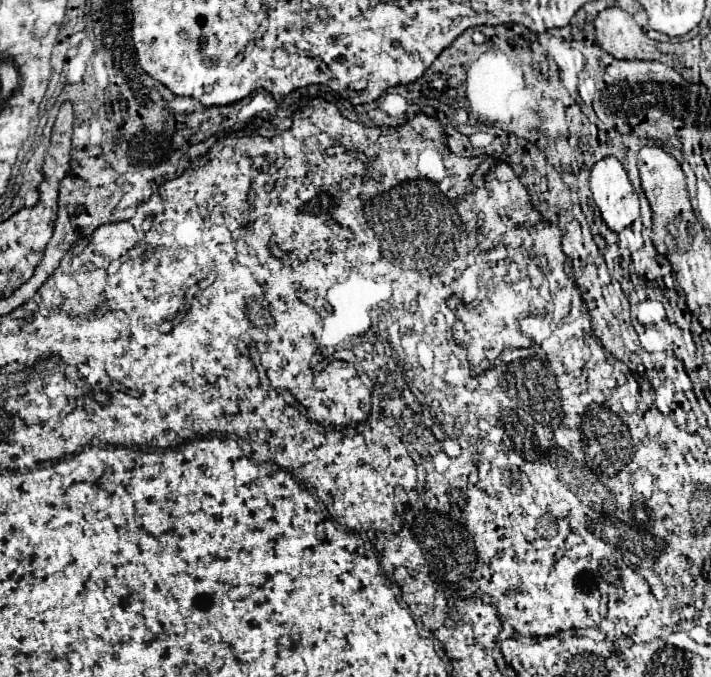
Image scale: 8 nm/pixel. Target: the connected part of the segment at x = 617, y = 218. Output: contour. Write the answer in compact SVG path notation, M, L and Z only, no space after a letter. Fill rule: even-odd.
M606 156L592 166L590 188L610 230L620 232L640 216L638 194L618 158Z

